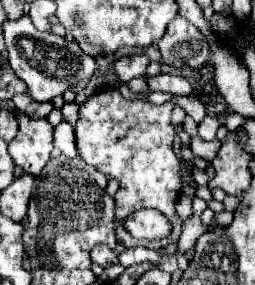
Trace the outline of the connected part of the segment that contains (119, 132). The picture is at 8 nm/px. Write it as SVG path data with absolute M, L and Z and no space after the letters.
M104 87L98 93L90 95L84 103L80 103L76 131L76 149L84 163L96 167L96 171L104 173L108 179L118 181L116 191L116 241L126 247L144 245L148 249L156 249L156 245L168 245L164 241L140 241L134 239L122 225L122 221L142 209L154 207L172 219L172 225L182 225L182 219L176 215L176 201L182 193L182 175L180 163L174 155L174 129L170 125L170 113L174 103L168 101L164 105L152 105L148 101L128 101L114 87Z

